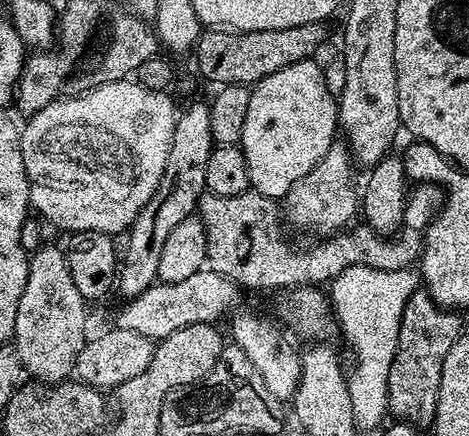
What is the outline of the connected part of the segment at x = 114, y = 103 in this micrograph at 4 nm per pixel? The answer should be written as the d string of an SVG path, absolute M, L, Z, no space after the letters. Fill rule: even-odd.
M122 80L120 82L108 82L102 86L97 86L93 90L76 98L59 98L57 101L47 104L39 112L28 115L26 126L20 127L21 155L25 171L29 177L29 205L46 223L58 226L61 230L69 230L73 234L78 234L84 230L99 232L110 236L124 235L129 227L143 212L147 200L155 196L155 188L159 188L159 180L163 176L163 168L167 168L167 152L171 152L171 140L175 132L177 123L178 107L173 107L173 102L168 98L165 90L152 90L143 87L137 80Z

